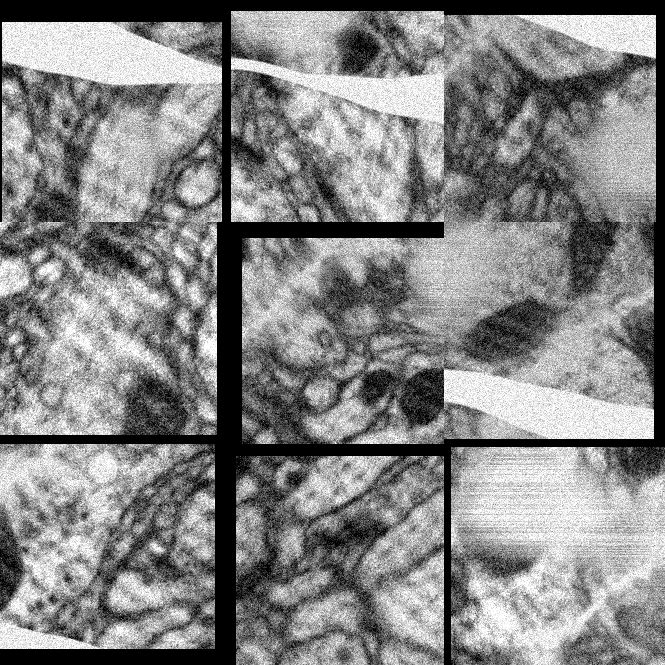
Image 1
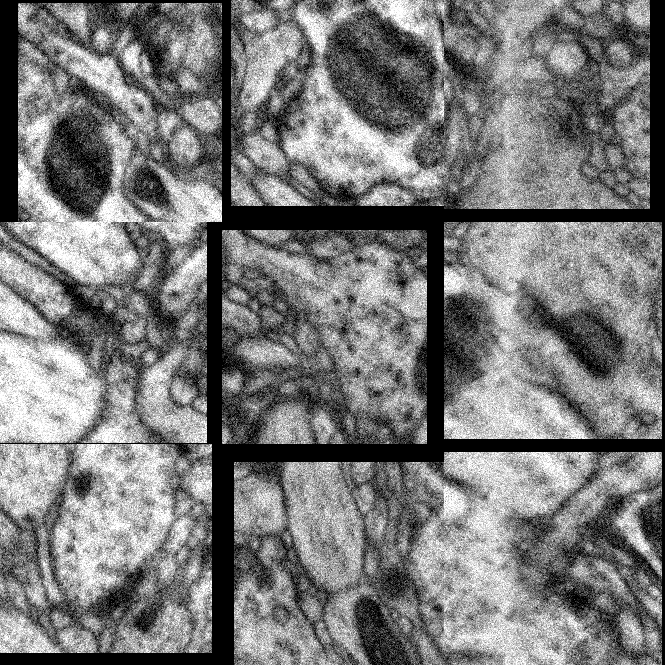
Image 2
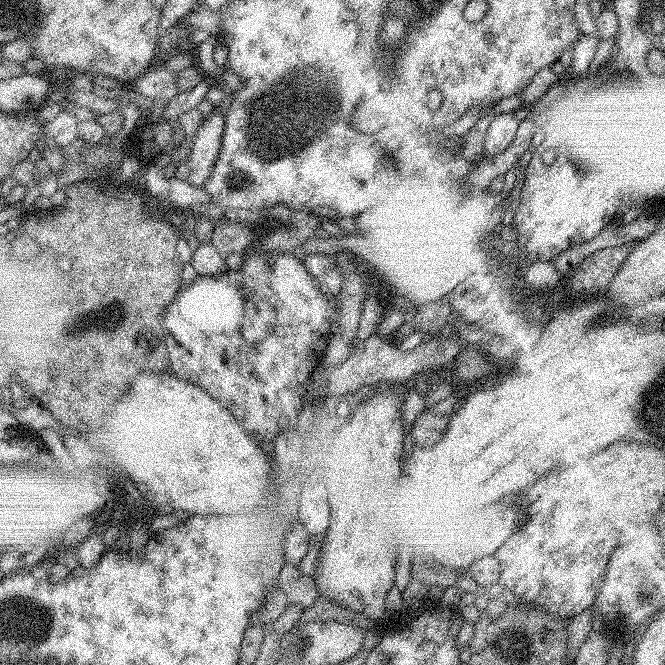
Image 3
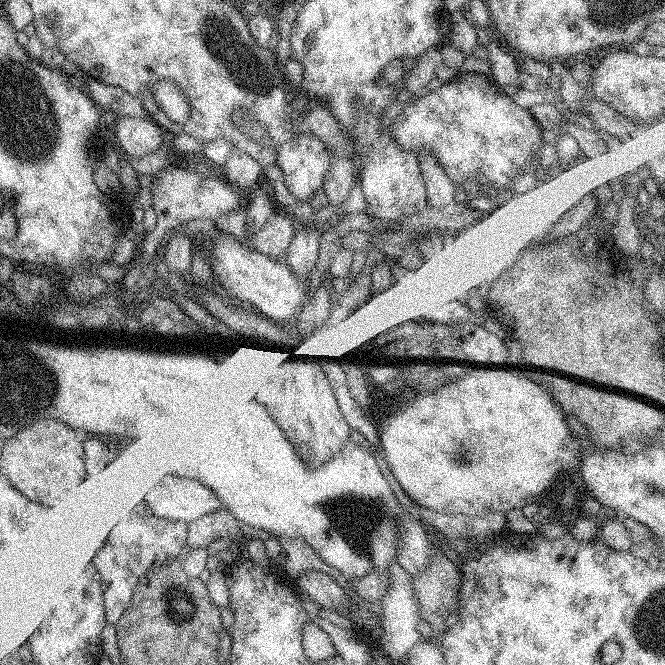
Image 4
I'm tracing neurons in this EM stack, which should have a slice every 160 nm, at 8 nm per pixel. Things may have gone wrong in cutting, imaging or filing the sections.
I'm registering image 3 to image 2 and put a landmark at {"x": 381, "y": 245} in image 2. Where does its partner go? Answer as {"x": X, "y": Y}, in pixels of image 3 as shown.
{"x": 261, "y": 240}

